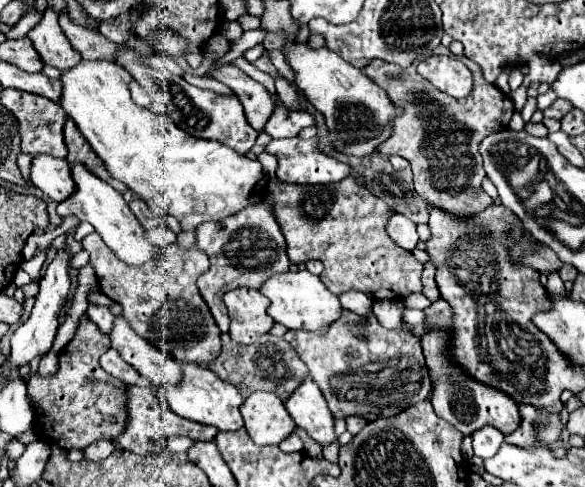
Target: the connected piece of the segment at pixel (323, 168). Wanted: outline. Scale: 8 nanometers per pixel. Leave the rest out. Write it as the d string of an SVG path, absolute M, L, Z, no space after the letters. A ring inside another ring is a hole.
M292 137L292 139L278 139L278 141L272 141L266 151L276 155L278 157L278 171L276 171L276 177L284 183L294 183L294 185L332 185L336 181L342 181L344 177L350 175L350 167L336 161L336 159L330 159L328 155L320 153L318 151L318 139L312 137L312 139L300 139L300 137Z

